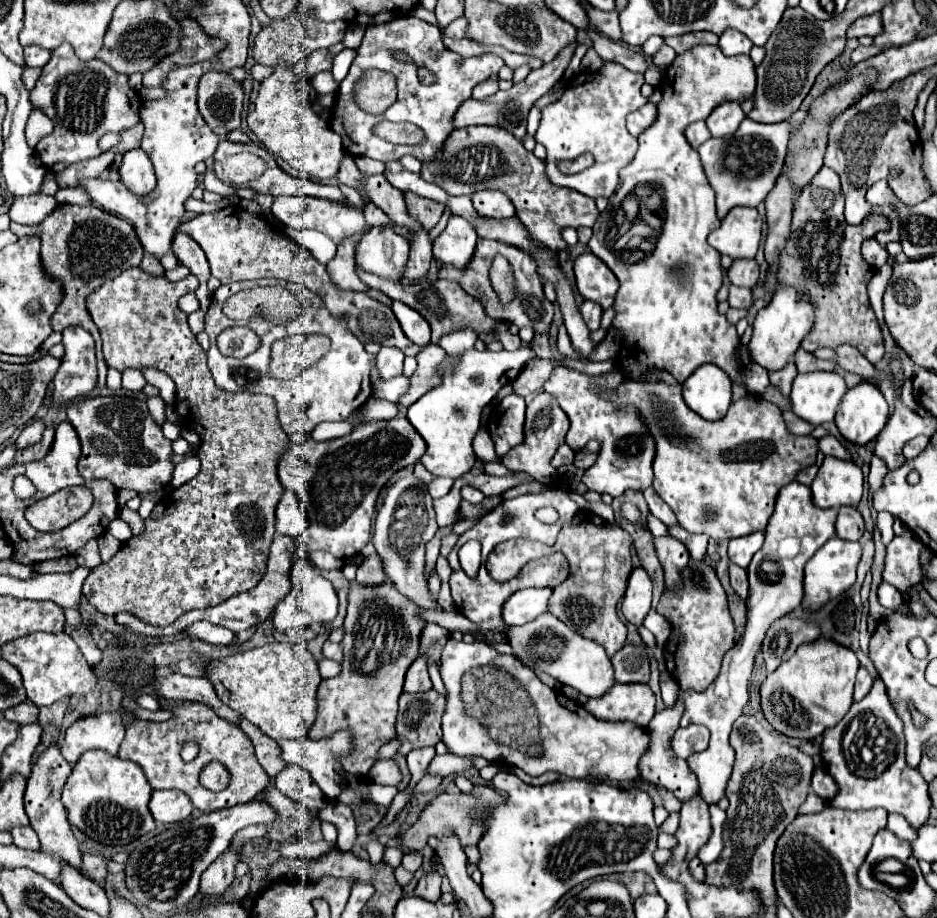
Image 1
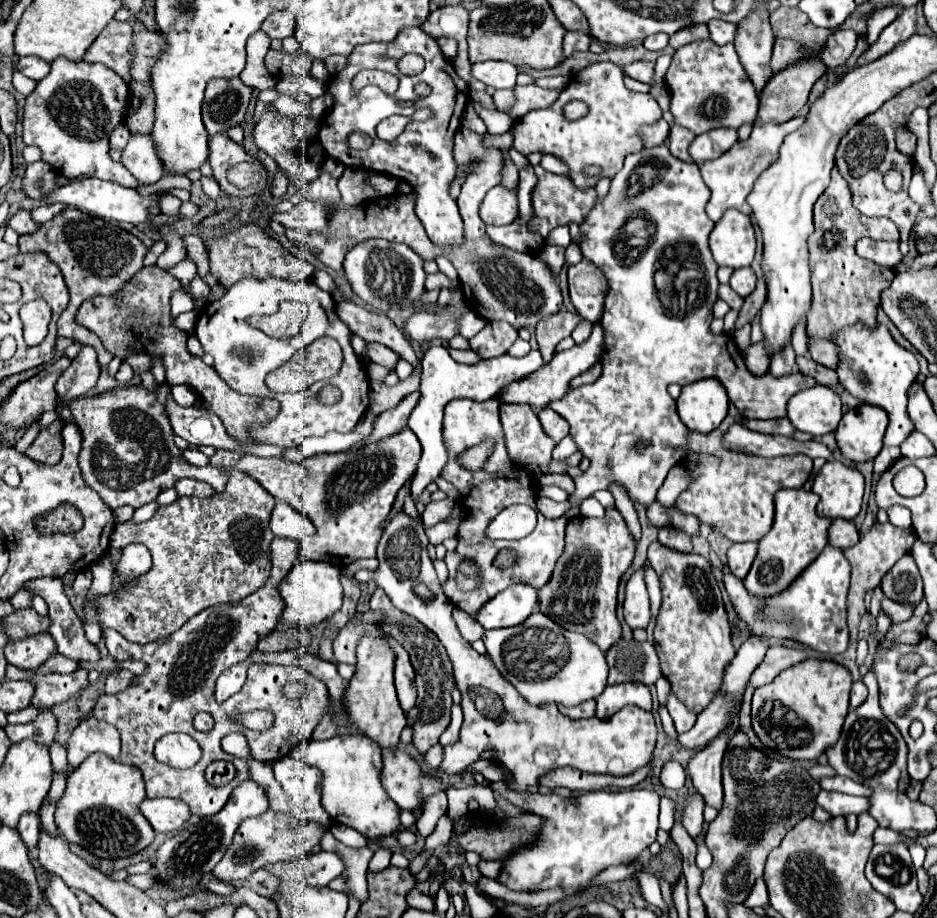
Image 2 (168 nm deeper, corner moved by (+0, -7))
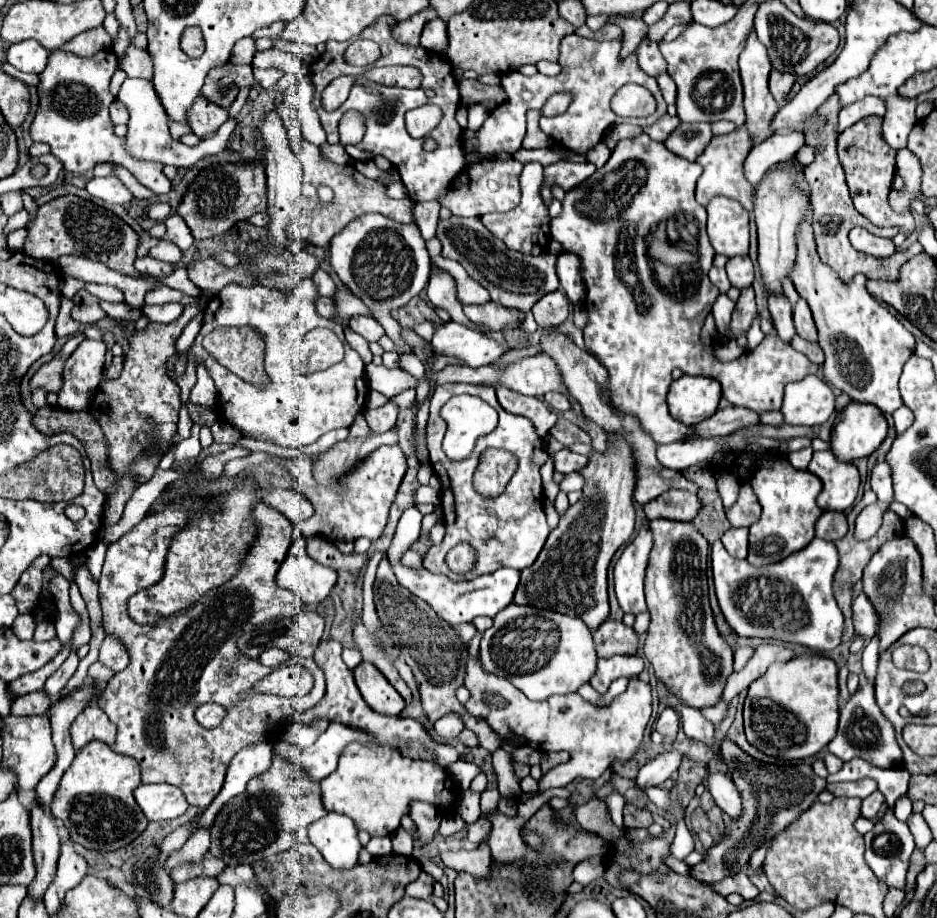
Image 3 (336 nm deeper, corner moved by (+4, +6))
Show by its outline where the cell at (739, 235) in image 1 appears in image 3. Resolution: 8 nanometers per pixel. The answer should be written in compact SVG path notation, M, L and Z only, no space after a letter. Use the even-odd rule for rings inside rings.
M715 197L707 205L707 233L715 253L735 257L749 251L749 215L729 197Z

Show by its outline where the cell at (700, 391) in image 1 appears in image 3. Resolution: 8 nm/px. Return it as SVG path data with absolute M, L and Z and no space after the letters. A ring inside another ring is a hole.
M683 375L671 383L667 405L673 419L687 425L697 425L709 419L719 405L721 385L713 377Z

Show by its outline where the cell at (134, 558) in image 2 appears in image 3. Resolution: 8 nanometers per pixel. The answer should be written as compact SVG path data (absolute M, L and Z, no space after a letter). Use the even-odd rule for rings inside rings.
M187 497L185 501L181 501L181 507L169 507L167 511L163 511L163 515L145 517L139 525L135 525L119 541L115 541L107 547L105 565L103 565L103 573L99 579L103 627L105 627L107 635L117 635L117 639L127 649L131 661L123 671L115 673L105 683L105 687L97 693L95 705L99 709L103 709L107 713L107 717L117 725L117 739L115 739L113 749L121 755L133 757L141 765L141 781L143 783L171 783L185 793L189 805L205 809L215 799L215 795L221 791L225 771L227 771L227 765L233 759L233 755L245 747L261 743L263 739L281 741L283 735L279 735L279 733L287 731L287 727L293 723L293 715L297 711L307 711L321 701L321 697L325 695L325 675L313 659L289 657L285 661L285 665L291 665L291 663L303 665L315 677L315 689L311 689L311 693L307 693L305 697L287 699L287 697L275 697L275 695L263 695L263 693L251 691L255 687L255 683L261 681L263 677L267 677L273 669L265 667L259 659L251 659L251 657L243 655L241 649L237 647L237 639L241 637L241 633L245 633L251 627L275 621L277 617L295 615L301 605L301 601L295 593L281 589L275 583L275 573L279 571L279 565L283 563L287 549L291 545L293 523L289 519L283 519L283 515L279 515L279 511L271 511L271 507L267 507L265 503L259 503L253 511L259 533L257 533L247 557L243 559L245 563L241 563L239 573L231 581L227 581L223 587L217 587L217 589L205 593L187 611L189 617L169 617L169 619L161 619L155 625L137 625L129 619L129 615L125 611L125 601L129 599L129 595L151 586L151 583L157 583L157 579L163 576L167 543L171 541L171 535L175 531L179 531L177 527L183 527L183 523L187 523L187 513L183 511L183 505L191 507L191 499ZM207 701L219 703L227 711L225 723L217 725L215 729L203 729L193 717L193 711L197 709L197 705L207 703Z

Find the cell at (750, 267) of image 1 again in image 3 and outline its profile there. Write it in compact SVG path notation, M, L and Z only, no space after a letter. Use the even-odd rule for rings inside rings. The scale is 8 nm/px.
M731 257L725 265L729 281L733 287L743 289L753 283L753 265L749 257Z

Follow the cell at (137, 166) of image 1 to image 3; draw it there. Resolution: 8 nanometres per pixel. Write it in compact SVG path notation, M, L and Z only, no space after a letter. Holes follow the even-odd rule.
M125 79L121 85L121 91L117 95L117 99L127 107L129 111L129 123L127 123L127 135L125 135L125 151L133 157L133 159L141 159L141 161L157 161L163 165L175 165L175 167L193 167L197 165L201 159L205 157L213 157L217 153L221 153L227 147L227 141L231 137L231 133L235 131L235 119L231 117L215 135L203 139L199 145L195 147L187 147L183 143L177 143L171 139L169 135L169 119L167 115L163 115L163 107L159 107L159 99L155 95L155 89L151 87L151 81L143 81L143 79Z

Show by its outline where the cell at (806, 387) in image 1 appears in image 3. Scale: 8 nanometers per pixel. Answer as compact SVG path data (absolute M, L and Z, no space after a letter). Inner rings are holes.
M807 375L801 381L785 387L781 413L789 425L821 425L835 411L835 395L831 387L817 375Z

